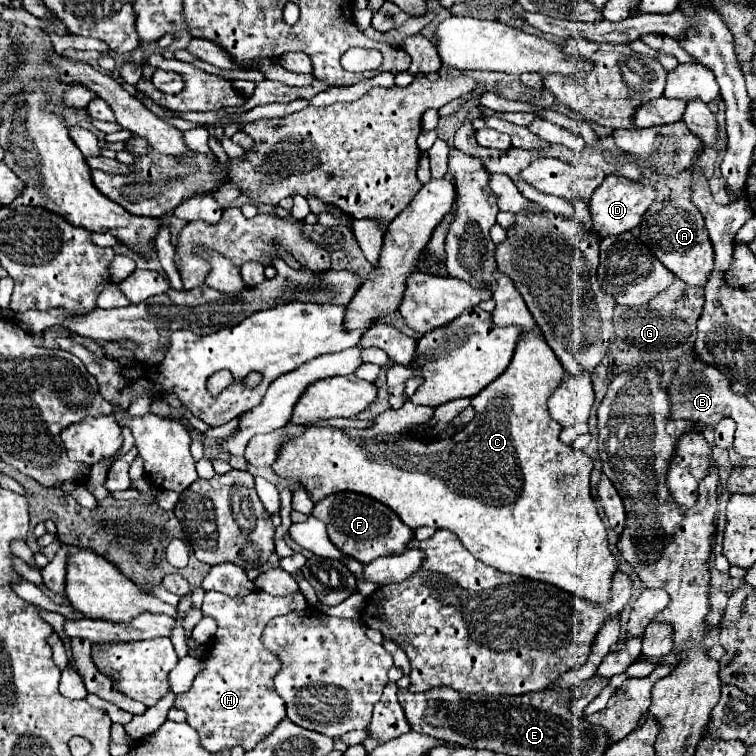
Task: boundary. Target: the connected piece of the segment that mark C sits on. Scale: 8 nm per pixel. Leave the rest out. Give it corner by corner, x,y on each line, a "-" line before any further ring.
525,335
517,343
513,363
497,383
489,383
485,391
471,401
477,415
473,423
443,441
399,439
397,443
375,443
373,439
349,439
341,429
307,427
299,439
289,439
281,455
273,463
273,471
281,477
299,481
319,501
329,493
355,491
389,505
411,529
433,527
449,529
459,535
461,543
479,561
503,573
515,573
533,581
549,583
569,591
593,605
605,605
611,599
613,575
619,561
609,549
607,529
597,513
589,489
593,459
565,445
559,439
561,425
549,417
547,399
563,379
565,369
547,347
541,335

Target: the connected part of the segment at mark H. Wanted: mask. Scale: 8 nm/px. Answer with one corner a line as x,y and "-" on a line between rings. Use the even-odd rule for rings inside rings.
205,591
201,613
217,621
217,633
213,643
205,649
201,659
203,669
197,673
191,689
175,697
175,707
185,711
185,723
199,733
203,749
215,753
239,745
251,751
285,719
285,703
273,691
273,675
281,665
277,657
265,651
261,633
269,619
305,607
307,599
301,591
285,597
275,597
265,591
253,591
245,597

